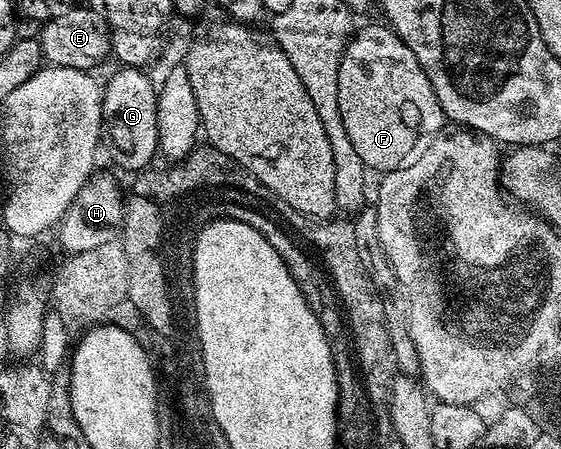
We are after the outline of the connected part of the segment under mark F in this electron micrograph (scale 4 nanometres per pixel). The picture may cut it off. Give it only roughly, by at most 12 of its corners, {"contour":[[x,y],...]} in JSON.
{"contour":[[394,29],[348,40],[337,107],[379,175],[444,132],[443,108]]}

